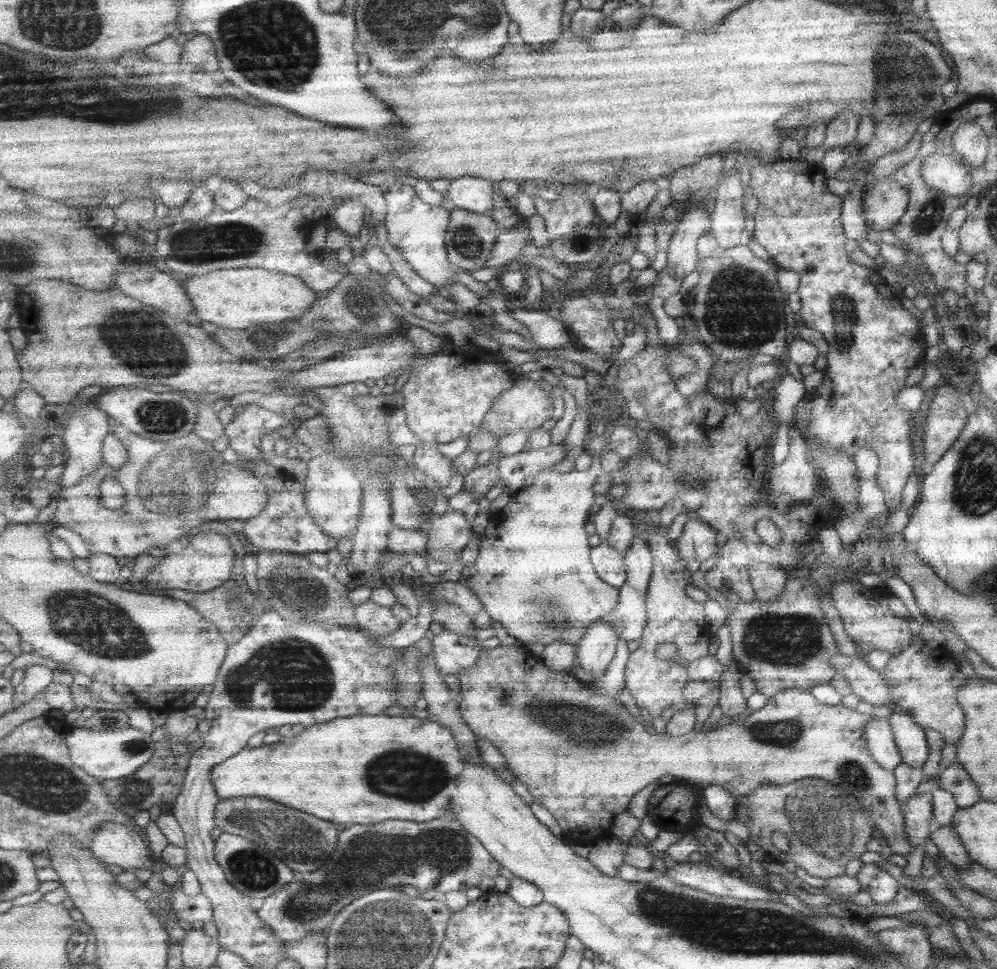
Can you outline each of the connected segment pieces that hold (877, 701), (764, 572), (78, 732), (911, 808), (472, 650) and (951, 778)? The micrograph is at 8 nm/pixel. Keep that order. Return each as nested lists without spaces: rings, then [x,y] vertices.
[[[837,652],[837,656],[829,658],[829,664],[837,674],[845,678],[851,688],[851,694],[857,696],[859,702],[867,702],[871,706],[887,706],[891,712],[895,712],[887,682],[881,678],[879,672],[871,670],[865,664],[863,656],[847,658]]]
[[[755,564],[749,568],[749,580],[759,602],[773,602],[785,592],[787,572],[769,568],[767,564]]]
[[[77,724],[67,738],[67,744],[71,748],[71,758],[75,766],[83,768],[89,776],[95,776],[99,782],[105,780],[123,780],[135,772],[139,772],[143,766],[147,766],[161,750],[157,742],[149,734],[143,734],[141,730],[111,730],[111,732],[95,732],[85,730],[81,724]]]
[[[913,794],[905,804],[903,804],[903,818],[905,818],[905,834],[907,834],[907,842],[911,846],[911,850],[915,850],[915,846],[925,844],[929,840],[929,832],[927,832],[927,824],[929,820],[933,820],[933,812],[931,812],[931,794]]]
[[[443,630],[439,636],[431,636],[431,644],[435,648],[435,664],[439,666],[439,674],[459,676],[461,670],[469,670],[479,664],[481,658],[481,642],[471,636],[459,636],[451,630]]]
[[[951,764],[935,780],[937,780],[935,788],[949,792],[959,808],[969,808],[981,800],[975,784],[971,782],[971,776],[961,768],[961,764]]]

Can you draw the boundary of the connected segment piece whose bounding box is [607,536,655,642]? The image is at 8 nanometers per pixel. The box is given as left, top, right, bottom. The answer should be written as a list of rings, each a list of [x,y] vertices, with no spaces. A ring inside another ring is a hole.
[[[637,536],[633,538],[633,544],[629,548],[629,554],[625,556],[625,564],[627,564],[627,582],[623,588],[619,588],[621,592],[621,600],[619,600],[619,608],[607,616],[607,620],[615,626],[615,630],[619,632],[621,640],[641,640],[641,636],[645,634],[645,628],[649,624],[649,610],[647,610],[647,596],[649,596],[649,588],[651,588],[651,580],[653,580],[653,572],[655,572],[655,554],[651,550],[649,540]]]

